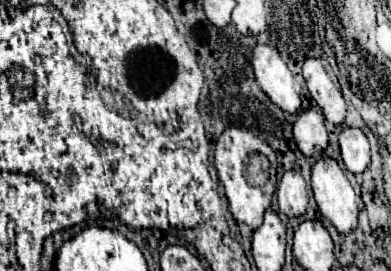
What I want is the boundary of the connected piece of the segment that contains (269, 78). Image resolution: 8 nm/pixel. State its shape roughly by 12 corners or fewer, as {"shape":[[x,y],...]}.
{"shape":[[256,45],[260,89],[286,113],[300,111],[294,77],[274,47]]}

